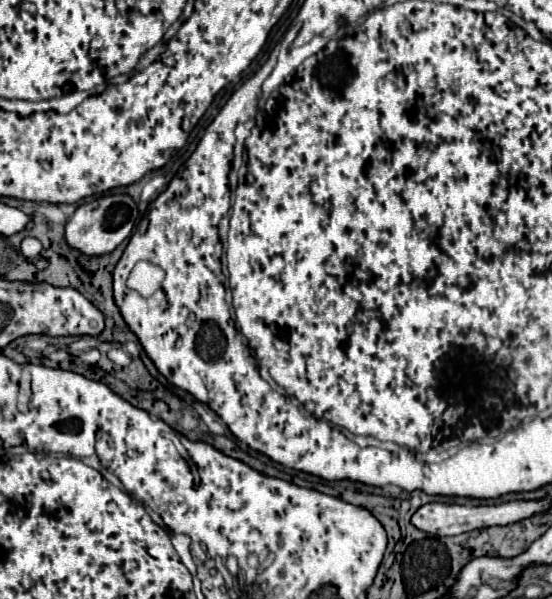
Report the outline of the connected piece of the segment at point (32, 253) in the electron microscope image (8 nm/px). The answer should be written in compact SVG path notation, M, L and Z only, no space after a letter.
M26 237L21 241L21 253L25 255L25 257L37 257L40 254L43 247L39 240L34 237Z

